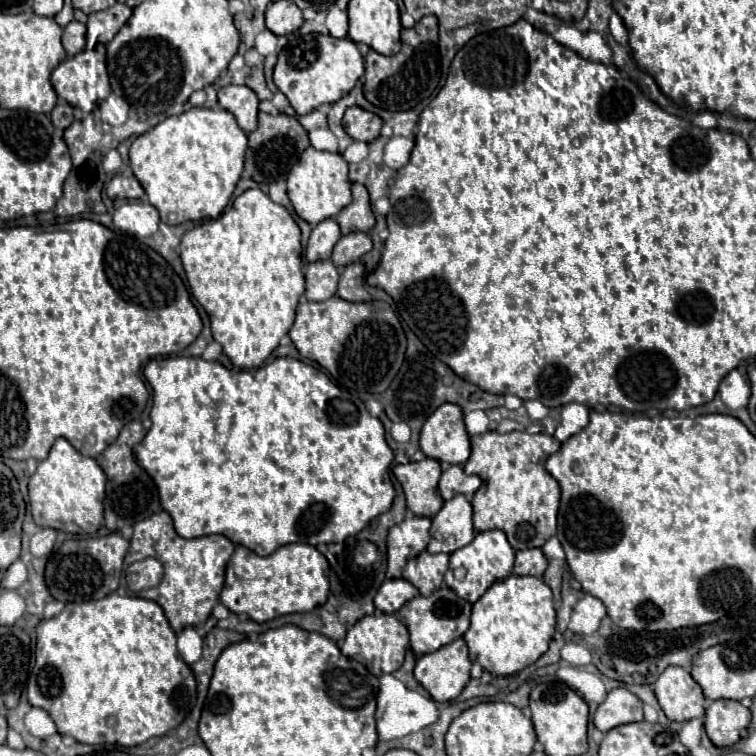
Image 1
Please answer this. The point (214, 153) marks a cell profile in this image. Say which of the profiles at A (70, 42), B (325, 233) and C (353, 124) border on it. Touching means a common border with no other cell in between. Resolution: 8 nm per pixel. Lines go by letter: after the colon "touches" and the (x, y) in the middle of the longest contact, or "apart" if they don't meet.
A: apart
B: apart
C: apart

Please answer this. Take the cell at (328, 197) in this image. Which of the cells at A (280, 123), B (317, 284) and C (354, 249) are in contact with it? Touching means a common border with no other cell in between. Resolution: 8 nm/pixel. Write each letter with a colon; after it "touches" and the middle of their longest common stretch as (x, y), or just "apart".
A: touches (296, 161)
B: apart
C: apart

